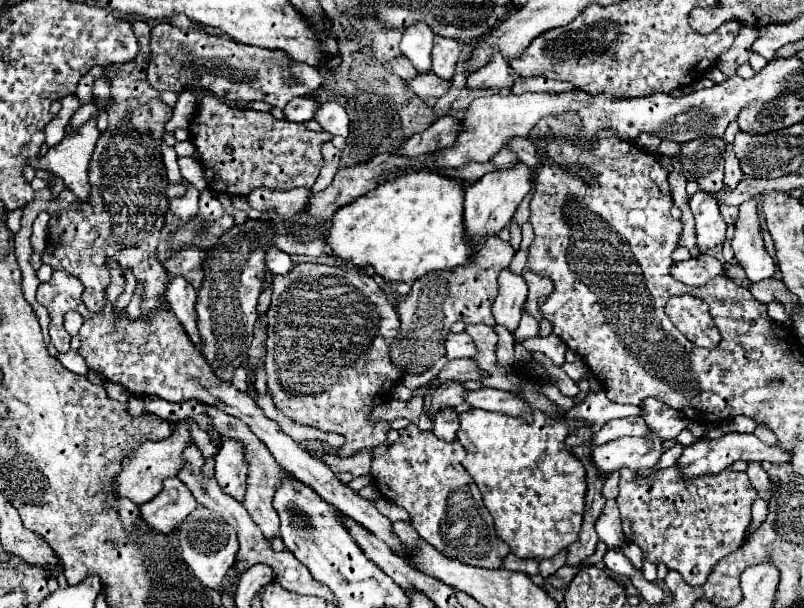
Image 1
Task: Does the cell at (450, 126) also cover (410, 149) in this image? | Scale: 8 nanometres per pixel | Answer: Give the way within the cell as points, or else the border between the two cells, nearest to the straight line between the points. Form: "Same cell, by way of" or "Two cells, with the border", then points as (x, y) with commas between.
Same cell, by way of (431, 134), (418, 149)

